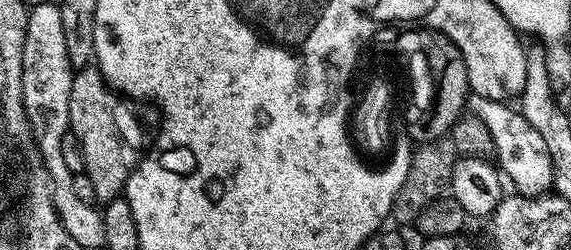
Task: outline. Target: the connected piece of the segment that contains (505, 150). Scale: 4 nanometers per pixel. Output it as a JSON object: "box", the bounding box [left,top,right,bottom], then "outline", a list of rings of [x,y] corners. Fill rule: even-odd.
{"box":[469,95,555,196],"outline":[[[472,95],[469,100],[469,112],[485,124],[493,140],[494,157],[497,167],[520,196],[541,196],[552,191],[555,183],[555,171],[549,154],[549,146],[545,146],[545,138],[533,126],[529,126],[518,107],[501,100],[490,100]]]}

